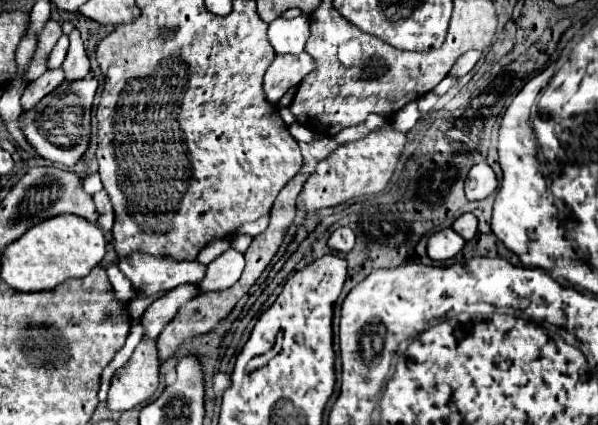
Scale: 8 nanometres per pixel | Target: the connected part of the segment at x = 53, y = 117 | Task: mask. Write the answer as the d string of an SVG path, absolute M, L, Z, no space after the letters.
M80 79L72 83L66 81L56 91L46 95L34 109L20 115L20 127L40 157L48 159L58 167L74 167L82 159L90 145L90 111L96 89L96 79Z

